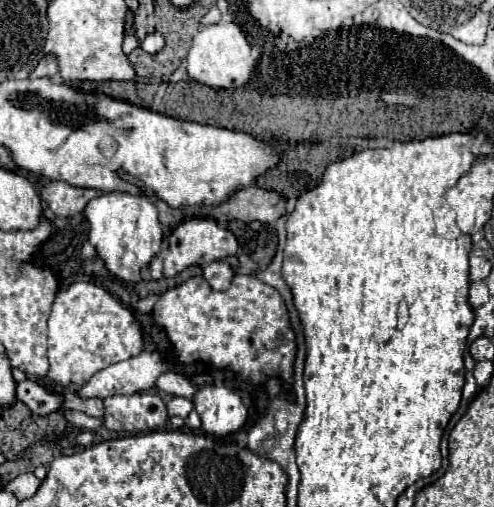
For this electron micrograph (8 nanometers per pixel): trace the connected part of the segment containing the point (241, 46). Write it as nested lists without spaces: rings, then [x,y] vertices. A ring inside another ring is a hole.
[[[216,23],[202,27],[192,39],[186,61],[188,61],[188,75],[194,81],[200,81],[210,87],[224,87],[224,89],[236,89],[244,85],[256,65],[256,61],[250,55],[250,43],[244,31],[236,23]]]

